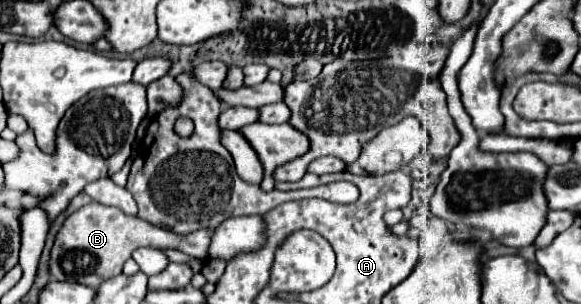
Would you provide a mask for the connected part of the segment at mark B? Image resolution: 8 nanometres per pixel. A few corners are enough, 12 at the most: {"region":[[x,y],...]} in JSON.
{"region":[[90,202],[50,252],[56,280],[98,288],[136,248],[206,258],[210,230],[174,234]]}

